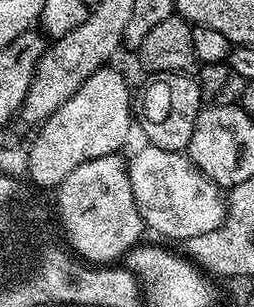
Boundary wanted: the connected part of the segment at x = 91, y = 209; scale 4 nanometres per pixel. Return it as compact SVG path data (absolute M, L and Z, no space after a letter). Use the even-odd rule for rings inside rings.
M111 154L88 160L87 163L73 169L61 186L57 188L58 208L56 214L61 220L65 220L66 228L69 228L70 238L77 243L82 254L82 259L94 265L110 265L121 260L126 251L137 247L140 243L144 224L141 213L138 210L136 188L130 184L130 175L126 172L126 163L121 159L121 154Z

